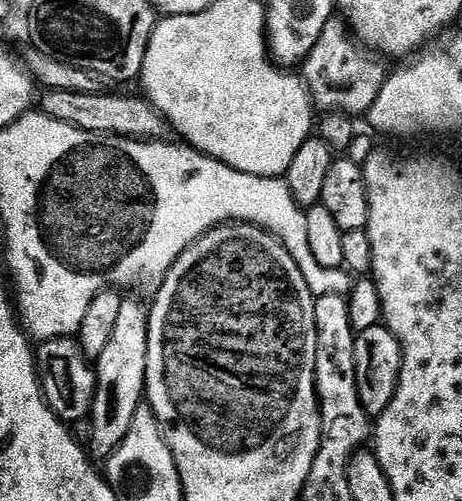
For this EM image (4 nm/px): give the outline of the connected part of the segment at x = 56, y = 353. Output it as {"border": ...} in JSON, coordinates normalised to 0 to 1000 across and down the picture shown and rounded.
{"border":[[[167,675],[97,679],[80,695],[78,731],[91,760],[91,782],[100,788],[104,808],[126,826],[136,844],[162,848],[160,844],[173,842],[175,836],[197,834],[203,794],[212,782],[212,750]]]}

